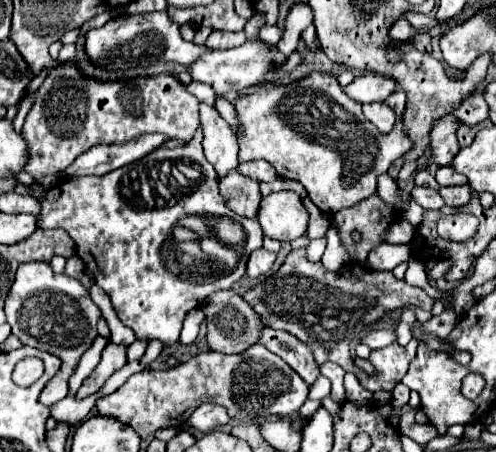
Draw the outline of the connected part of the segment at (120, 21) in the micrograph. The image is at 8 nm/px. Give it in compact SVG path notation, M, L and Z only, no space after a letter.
M135 13L109 19L103 27L91 29L85 43L87 55L101 67L107 69L131 69L131 67L149 67L155 61L177 61L191 65L205 51L211 51L207 45L195 45L185 41L179 33L179 25L173 23L167 13Z

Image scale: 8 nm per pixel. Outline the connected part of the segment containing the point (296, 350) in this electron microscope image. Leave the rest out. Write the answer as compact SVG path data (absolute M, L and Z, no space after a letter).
M265 327L259 343L265 345L271 353L285 359L287 365L307 383L307 387L311 387L320 376L320 369L317 369L317 365L313 361L311 349L297 337L285 333L285 331Z

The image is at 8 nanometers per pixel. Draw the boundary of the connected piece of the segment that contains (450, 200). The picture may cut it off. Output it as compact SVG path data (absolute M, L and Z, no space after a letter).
M461 185L461 187L441 187L439 195L443 197L445 205L449 205L449 207L461 207L461 205L469 203L471 189L467 185Z

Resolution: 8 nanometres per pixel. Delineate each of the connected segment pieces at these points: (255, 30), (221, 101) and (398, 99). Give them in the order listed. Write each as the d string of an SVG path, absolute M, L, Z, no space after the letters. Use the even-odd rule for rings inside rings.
M260 13L248 20L244 27L247 39L259 34L259 30L263 25L265 25L265 19Z
M217 97L217 101L215 101L215 107L217 107L217 111L219 111L219 115L229 123L229 125L233 125L235 123L235 109L233 109L233 105L231 105L231 101L229 99L225 99L225 97Z
M397 87L397 89L385 99L385 103L401 117L401 113L403 113L403 109L405 109L405 91L403 91L401 87Z

